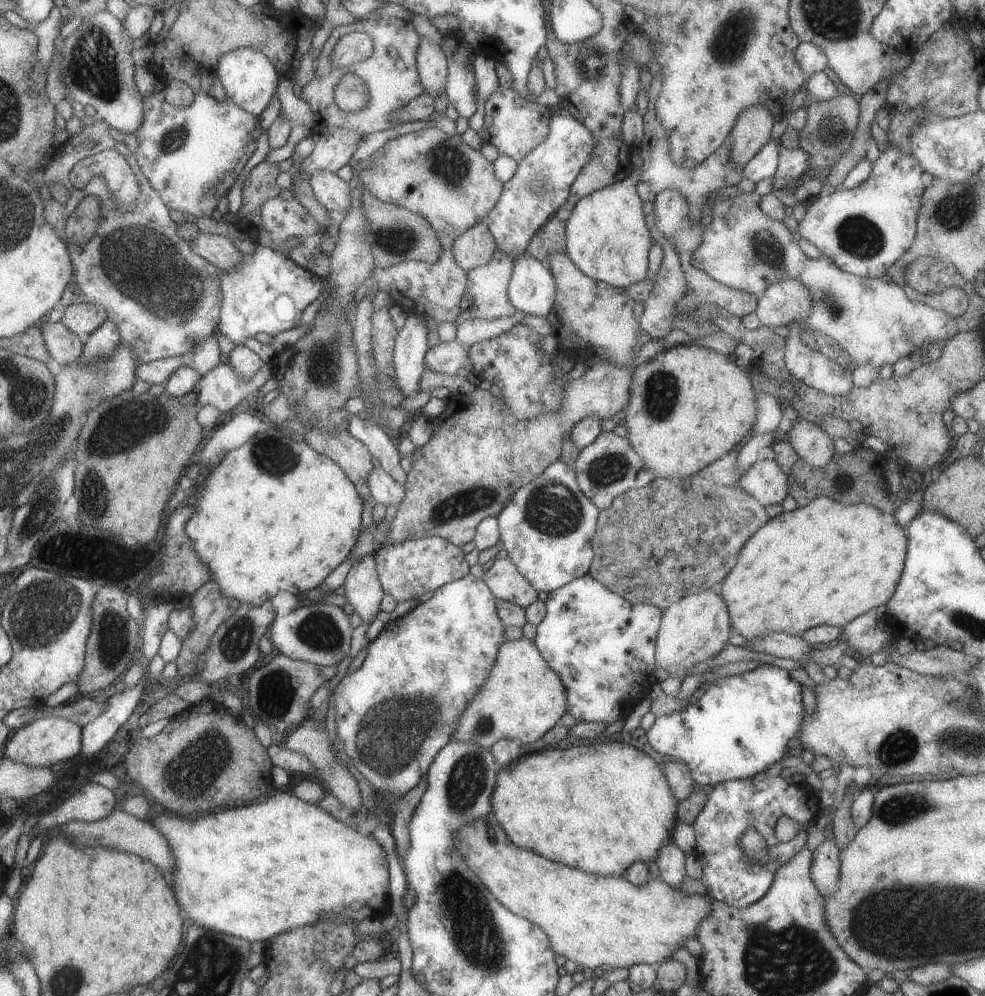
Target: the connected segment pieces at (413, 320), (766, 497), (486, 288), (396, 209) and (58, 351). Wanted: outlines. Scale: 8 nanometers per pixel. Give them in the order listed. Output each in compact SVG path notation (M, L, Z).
M407 313L403 327L395 335L393 347L395 382L404 397L414 396L419 390L427 349L426 318Z
M775 459L757 460L742 472L736 486L761 506L780 504L788 494L787 475Z
M498 249L493 252L491 260L485 266L477 266L471 272L466 272L467 286L459 305L462 319L478 318L479 320L493 320L499 317L509 317L515 308L507 298L507 285L512 270L512 260Z
M361 185L361 208L363 218L367 222L365 240L369 244L373 264L382 269L399 264L403 261L425 261L428 264L437 262L439 256L439 240L433 232L429 221L405 207L377 200L365 186Z
M44 319L37 327L43 337L47 354L61 367L77 361L81 356L83 342L69 328L65 328L61 321L51 323Z

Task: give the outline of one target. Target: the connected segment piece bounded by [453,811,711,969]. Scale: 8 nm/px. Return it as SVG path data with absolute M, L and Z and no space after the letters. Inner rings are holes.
M492 811L479 816L477 820L471 820L471 824L461 826L453 840L453 846L459 850L465 866L489 889L495 900L513 914L539 926L547 935L553 952L573 960L579 969L597 966L613 969L639 963L656 966L669 959L674 950L683 947L685 938L695 937L699 922L707 918L711 910L708 896L683 894L680 889L665 884L660 877L650 878L637 888L627 882L624 876L595 876L549 862L543 856L519 848L509 841Z

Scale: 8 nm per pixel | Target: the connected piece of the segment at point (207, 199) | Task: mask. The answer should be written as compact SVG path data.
M161 90L143 98L142 106L143 120L135 130L138 146L133 153L141 174L147 178L147 182L159 194L168 210L177 210L195 218L210 216L216 208L218 198L235 182L251 154L256 153L255 142L263 132L259 125L261 119L241 110L227 97L219 102L201 90L194 92L193 102L185 108L173 108L171 104L167 104Z

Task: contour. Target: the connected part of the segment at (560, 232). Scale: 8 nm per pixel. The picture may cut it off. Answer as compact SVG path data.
M551 217L543 226L539 227L539 230L531 236L531 240L529 240L526 246L527 254L531 254L535 260L539 260L539 262L546 263L547 254L551 254L557 250L557 252L565 252L565 233L564 233L565 223L559 222L559 220L555 220L555 217Z

